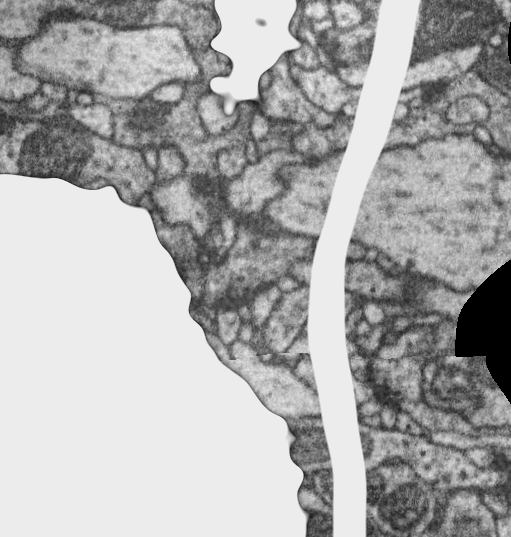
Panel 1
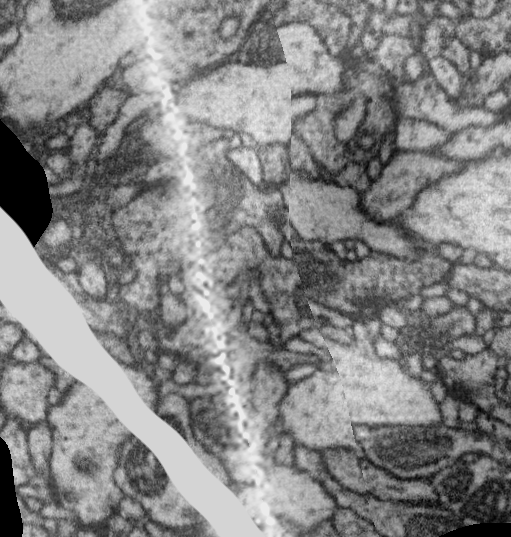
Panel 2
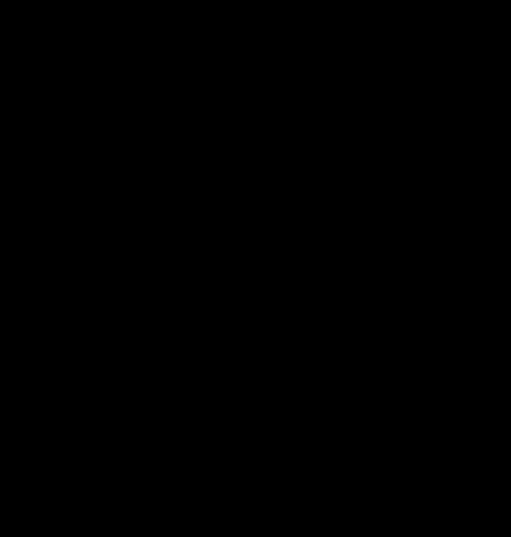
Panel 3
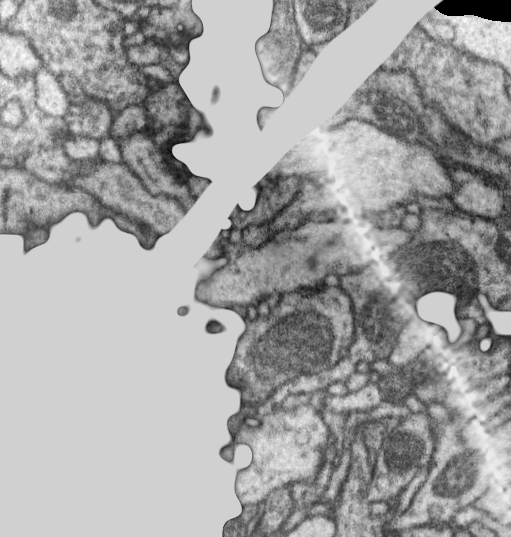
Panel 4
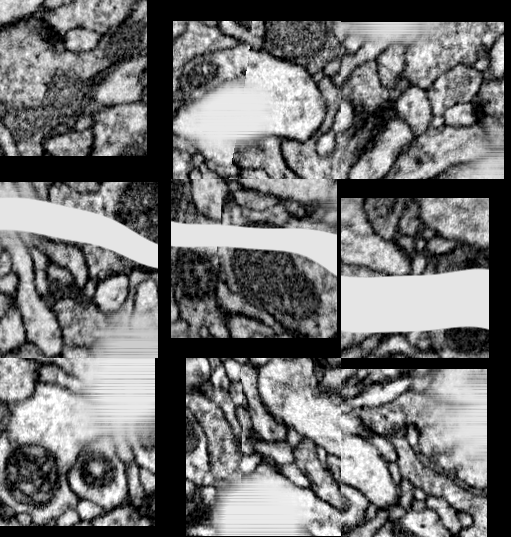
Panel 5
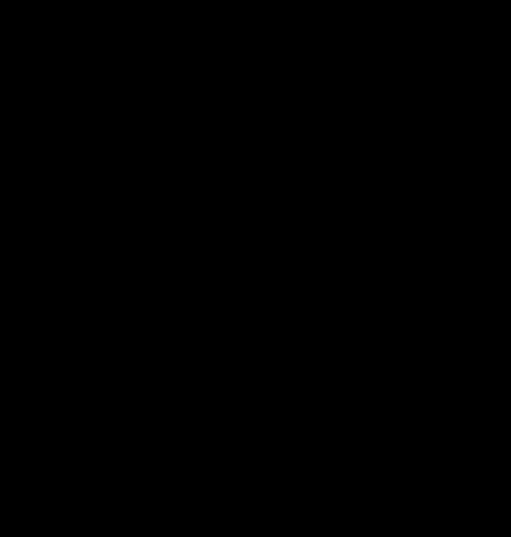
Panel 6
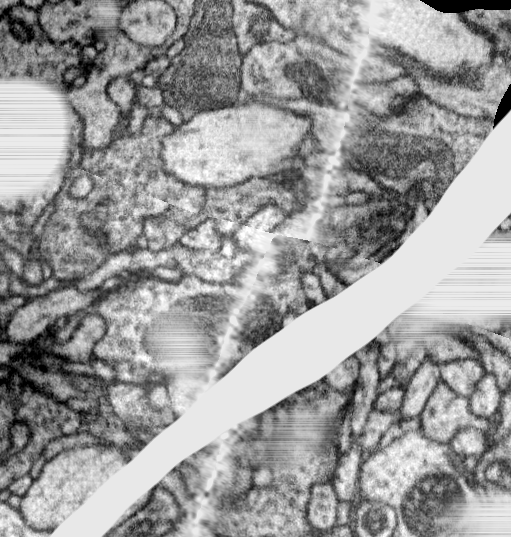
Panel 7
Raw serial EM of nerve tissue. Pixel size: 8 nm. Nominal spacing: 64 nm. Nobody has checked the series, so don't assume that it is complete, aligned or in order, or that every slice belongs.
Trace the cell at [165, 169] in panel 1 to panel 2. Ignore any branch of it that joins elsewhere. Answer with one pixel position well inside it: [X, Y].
[300, 157]

